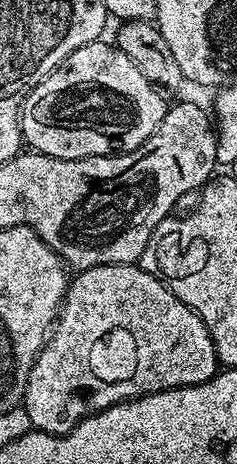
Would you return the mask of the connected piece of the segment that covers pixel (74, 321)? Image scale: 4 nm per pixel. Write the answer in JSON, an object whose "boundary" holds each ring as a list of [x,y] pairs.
{"boundary":[[[132,264],[129,266],[94,266],[88,270],[80,270],[67,283],[67,294],[63,297],[63,305],[59,308],[59,316],[55,320],[54,327],[44,342],[33,368],[29,372],[29,378],[25,384],[22,406],[25,412],[29,412],[29,420],[32,427],[46,434],[68,434],[76,424],[91,414],[101,412],[110,406],[116,406],[118,402],[129,402],[132,398],[144,398],[147,394],[156,394],[162,390],[172,390],[178,386],[196,386],[202,382],[208,382],[214,378],[221,369],[221,363],[213,340],[201,320],[187,307],[173,292],[154,274],[145,272],[142,266]]]}

